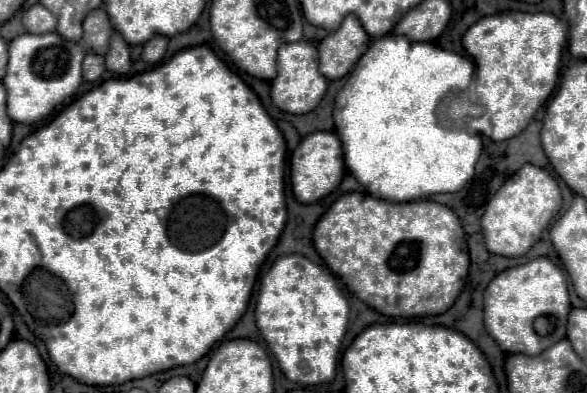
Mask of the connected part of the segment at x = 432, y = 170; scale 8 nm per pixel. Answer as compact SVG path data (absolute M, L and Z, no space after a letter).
M387 35L373 41L367 53L357 61L347 83L337 93L333 119L349 173L373 197L397 203L415 201L433 193L455 193L473 177L473 167L481 153L481 137L463 129L443 127L437 119L441 99L445 99L449 91L467 89L473 71L475 67L467 57L431 43L413 43L405 35Z

